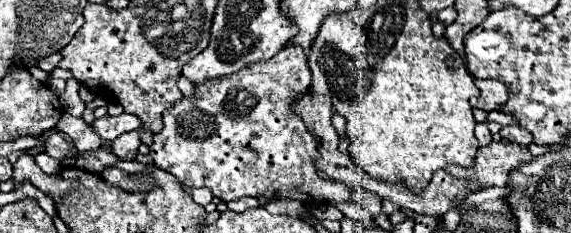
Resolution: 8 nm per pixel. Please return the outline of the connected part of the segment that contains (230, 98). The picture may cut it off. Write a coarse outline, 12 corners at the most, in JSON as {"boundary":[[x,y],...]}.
{"boundary":[[301,46],[195,84],[149,154],[223,202],[381,198],[317,176]]}

